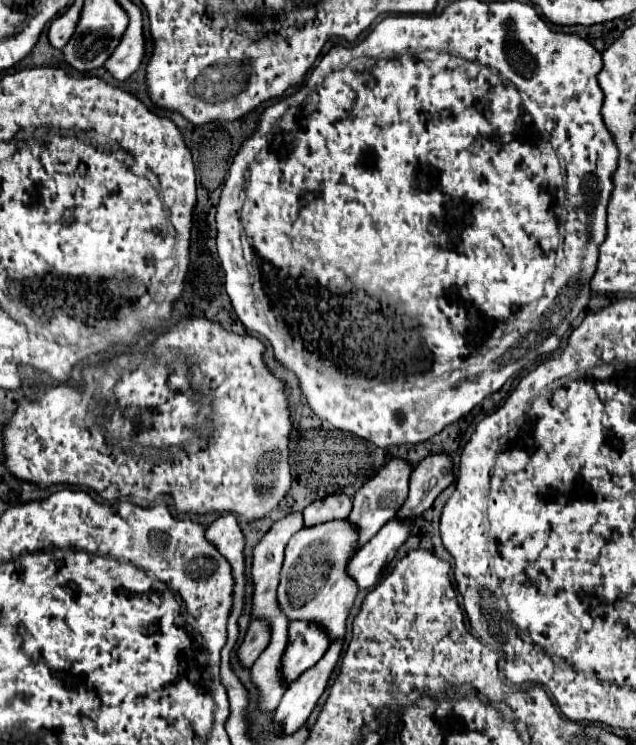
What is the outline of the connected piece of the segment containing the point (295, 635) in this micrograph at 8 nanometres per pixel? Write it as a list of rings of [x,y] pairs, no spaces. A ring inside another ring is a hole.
[[[291,622],[287,650],[281,658],[281,678],[289,686],[305,670],[315,666],[327,652],[329,638],[319,626],[309,622]]]

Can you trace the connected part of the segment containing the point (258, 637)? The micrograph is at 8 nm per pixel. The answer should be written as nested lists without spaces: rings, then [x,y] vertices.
[[[259,620],[251,622],[239,646],[239,664],[243,668],[251,668],[257,656],[267,648],[267,642],[269,642],[269,630],[265,628],[265,624],[261,624]]]

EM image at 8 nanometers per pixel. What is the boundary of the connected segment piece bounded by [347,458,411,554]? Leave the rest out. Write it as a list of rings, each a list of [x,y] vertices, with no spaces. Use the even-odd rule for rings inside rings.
[[[393,458],[387,462],[387,466],[383,466],[383,470],[373,480],[369,480],[363,488],[357,490],[357,494],[353,498],[353,510],[347,518],[347,520],[351,520],[351,526],[355,524],[355,530],[359,530],[359,546],[355,546],[355,554],[381,530],[383,524],[387,524],[391,518],[395,518],[395,512],[407,498],[409,474],[411,474],[411,466],[401,458]]]

